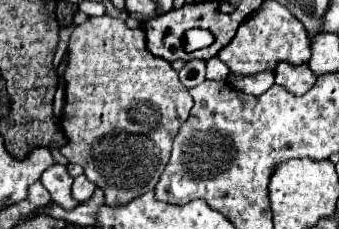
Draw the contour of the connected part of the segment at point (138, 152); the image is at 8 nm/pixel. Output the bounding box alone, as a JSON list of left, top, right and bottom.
[59,16,193,204]

